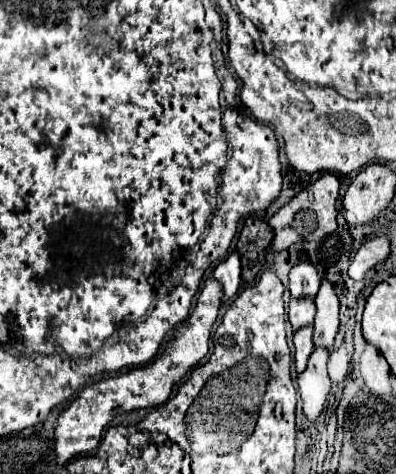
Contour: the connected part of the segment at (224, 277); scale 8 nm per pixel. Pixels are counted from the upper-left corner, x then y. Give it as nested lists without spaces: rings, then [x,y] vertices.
[[[234,251],[226,257],[226,261],[220,261],[214,269],[214,277],[224,285],[224,301],[238,293],[242,285],[242,261],[240,253]]]

